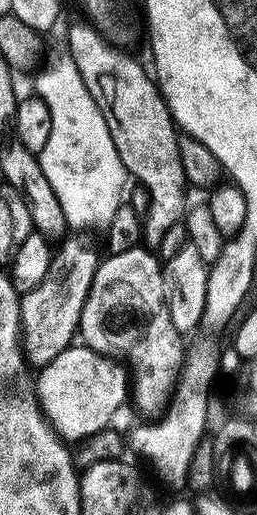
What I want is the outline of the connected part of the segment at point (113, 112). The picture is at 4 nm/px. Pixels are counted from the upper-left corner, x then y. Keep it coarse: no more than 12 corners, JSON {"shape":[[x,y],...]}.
{"shape":[[95,27],[67,54],[125,172],[149,190],[142,239],[186,214],[172,111],[155,78]]}

